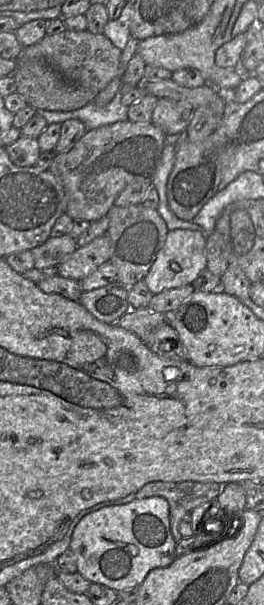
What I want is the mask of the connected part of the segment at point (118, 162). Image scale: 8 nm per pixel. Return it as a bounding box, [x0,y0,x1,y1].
[50,122,166,222]

